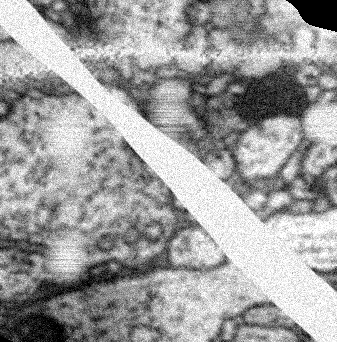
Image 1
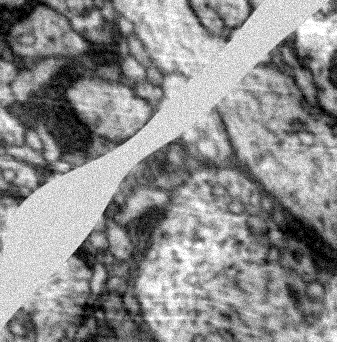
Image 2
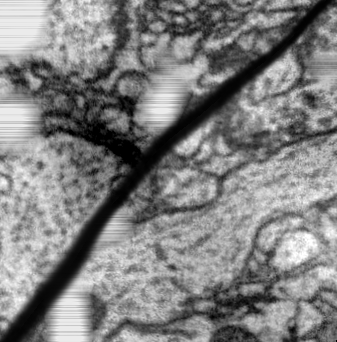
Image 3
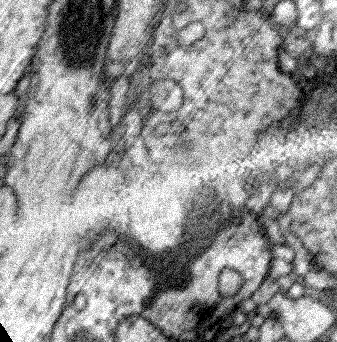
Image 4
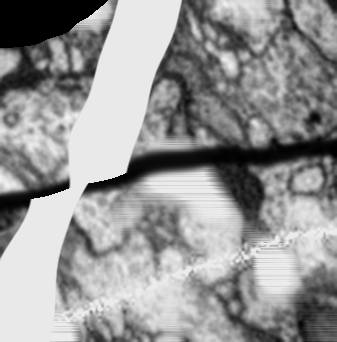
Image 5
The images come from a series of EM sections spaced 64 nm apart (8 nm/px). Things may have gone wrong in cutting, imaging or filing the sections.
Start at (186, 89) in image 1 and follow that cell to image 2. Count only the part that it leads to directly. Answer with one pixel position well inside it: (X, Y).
(120, 244)

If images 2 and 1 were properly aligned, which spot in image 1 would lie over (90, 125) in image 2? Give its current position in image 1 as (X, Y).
(257, 126)

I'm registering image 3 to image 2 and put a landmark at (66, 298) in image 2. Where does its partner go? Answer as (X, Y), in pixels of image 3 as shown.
(59, 45)

